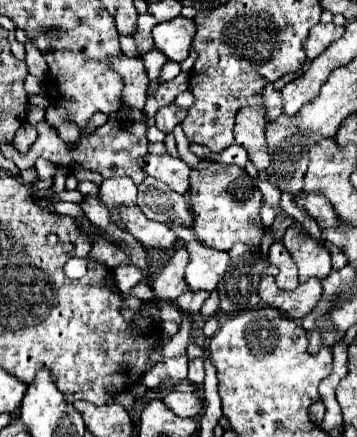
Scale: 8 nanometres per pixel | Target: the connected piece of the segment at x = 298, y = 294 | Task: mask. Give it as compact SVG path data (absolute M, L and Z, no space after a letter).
M263 276L259 284L261 302L279 310L283 316L291 320L301 320L309 314L321 298L321 282L311 278L305 284L299 284L295 290L279 290L273 276Z

